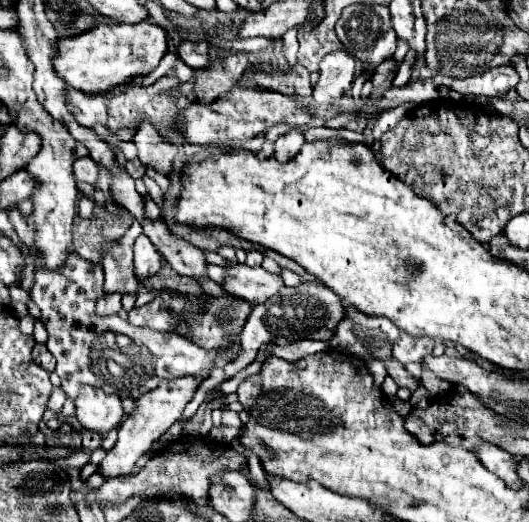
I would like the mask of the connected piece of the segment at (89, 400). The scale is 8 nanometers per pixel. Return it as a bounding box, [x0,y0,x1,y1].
[75,387,125,435]

